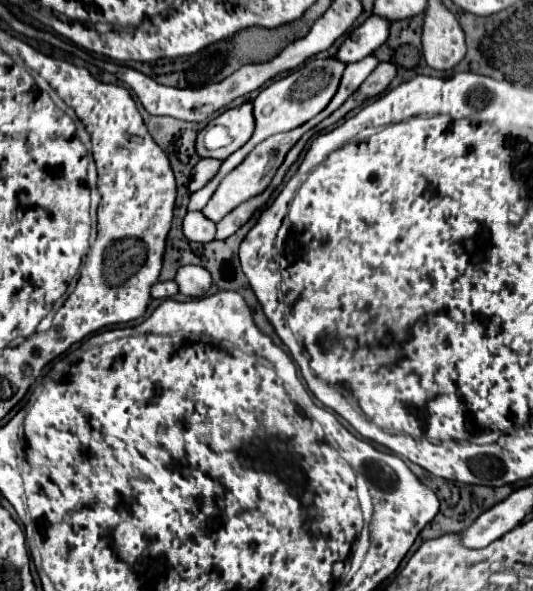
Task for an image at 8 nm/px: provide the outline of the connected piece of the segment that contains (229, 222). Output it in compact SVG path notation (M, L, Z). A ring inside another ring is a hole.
M280 169L278 175L272 179L272 183L270 183L270 187L268 187L266 191L262 191L260 195L254 195L252 199L240 203L240 205L238 205L236 209L232 209L222 221L218 221L218 223L216 223L216 239L228 239L230 235L234 235L234 233L252 217L252 213L268 201L268 197L270 197L272 191L280 185L280 181L282 181L284 175L286 175L286 171Z

